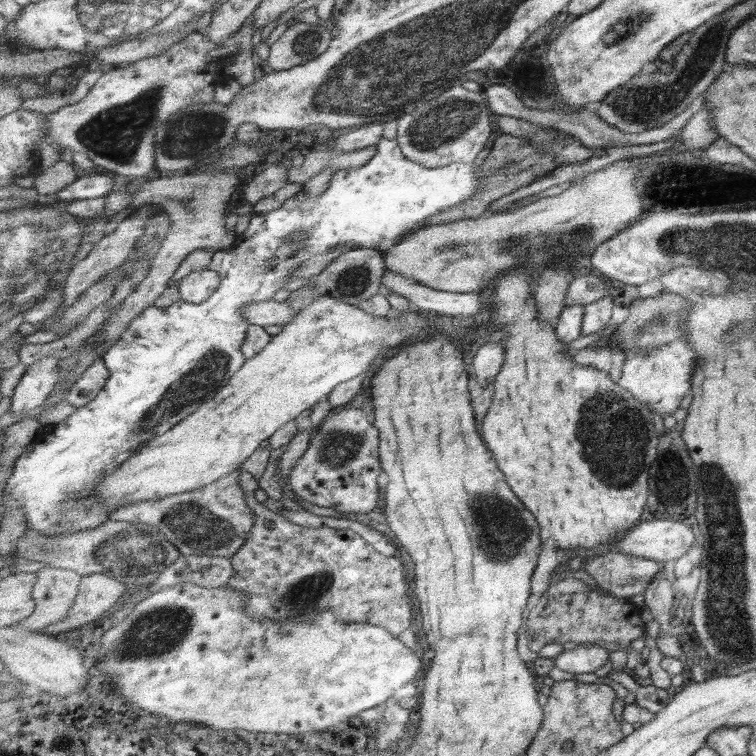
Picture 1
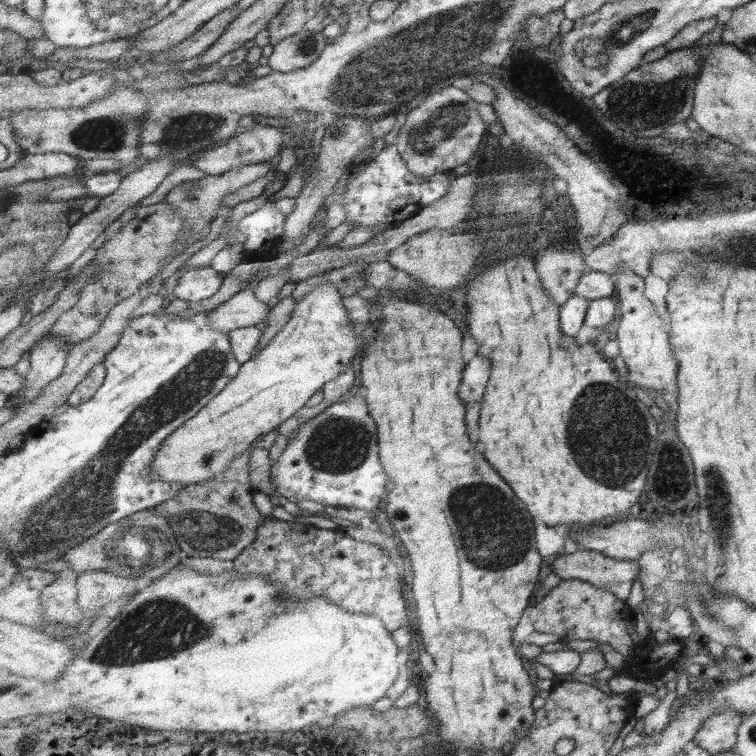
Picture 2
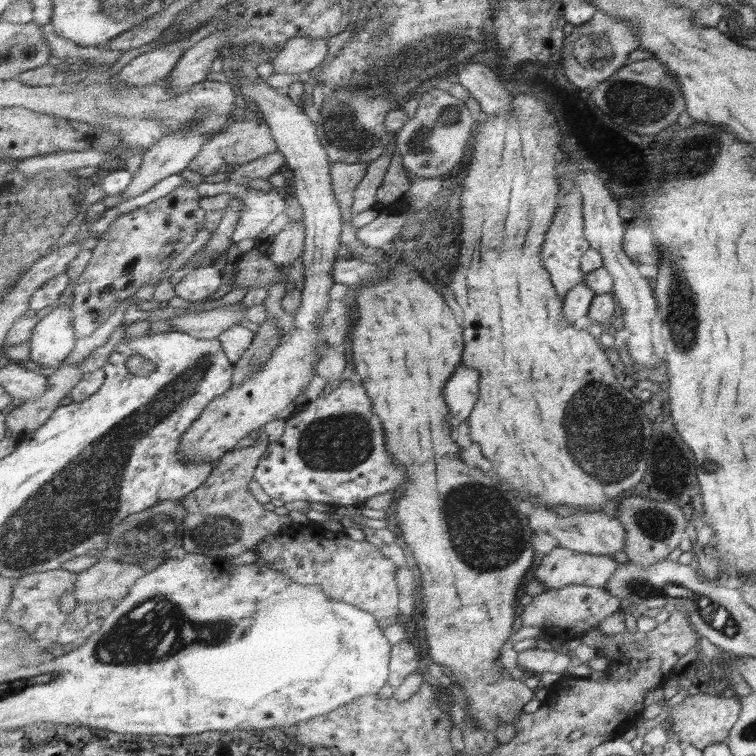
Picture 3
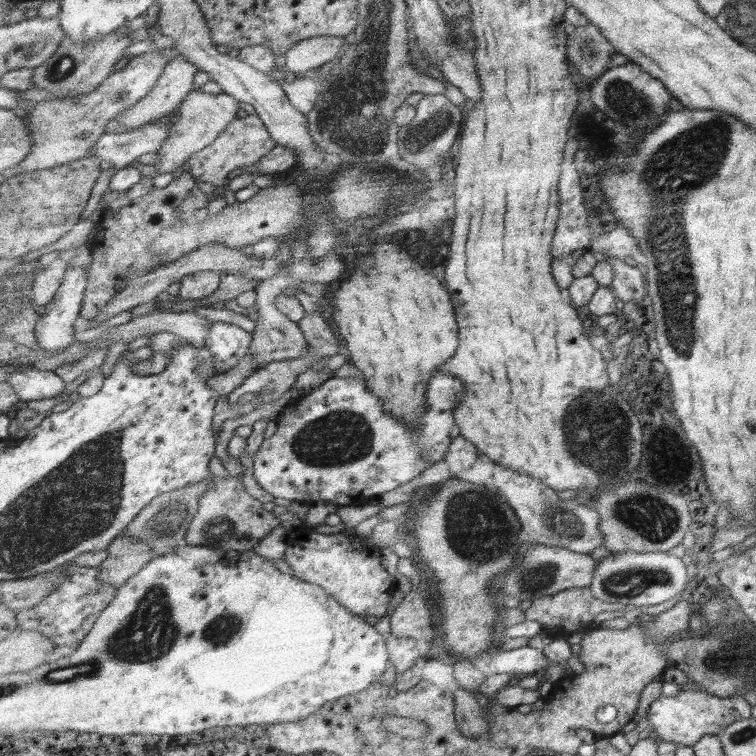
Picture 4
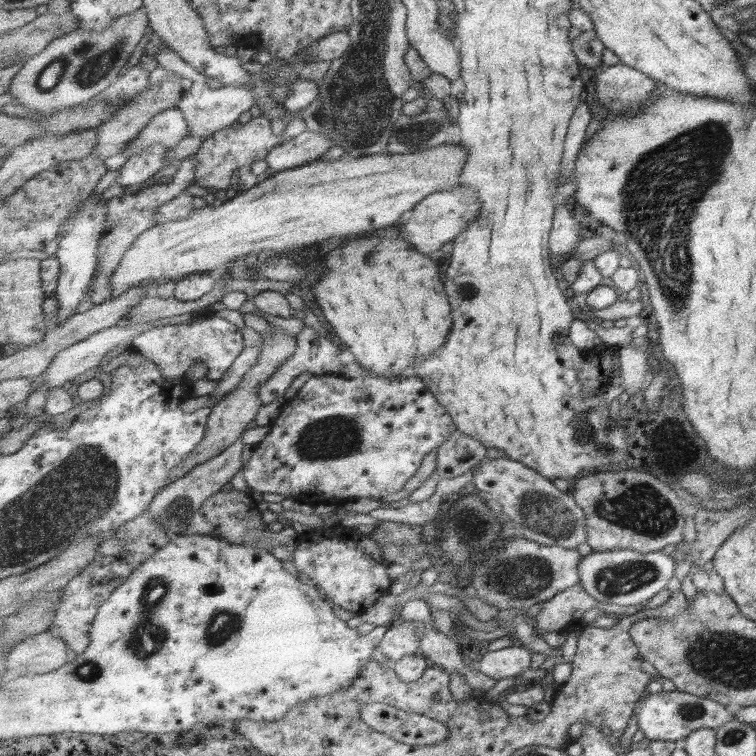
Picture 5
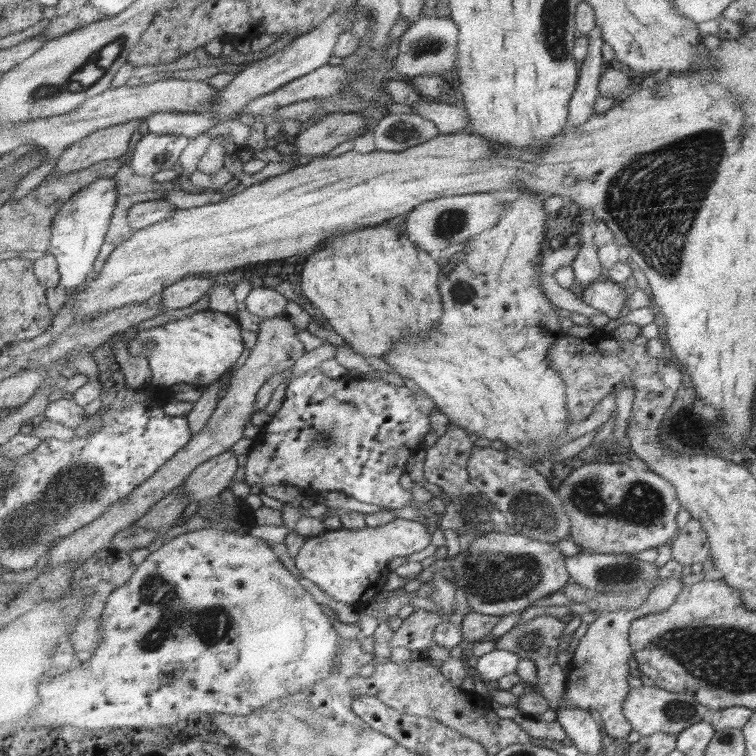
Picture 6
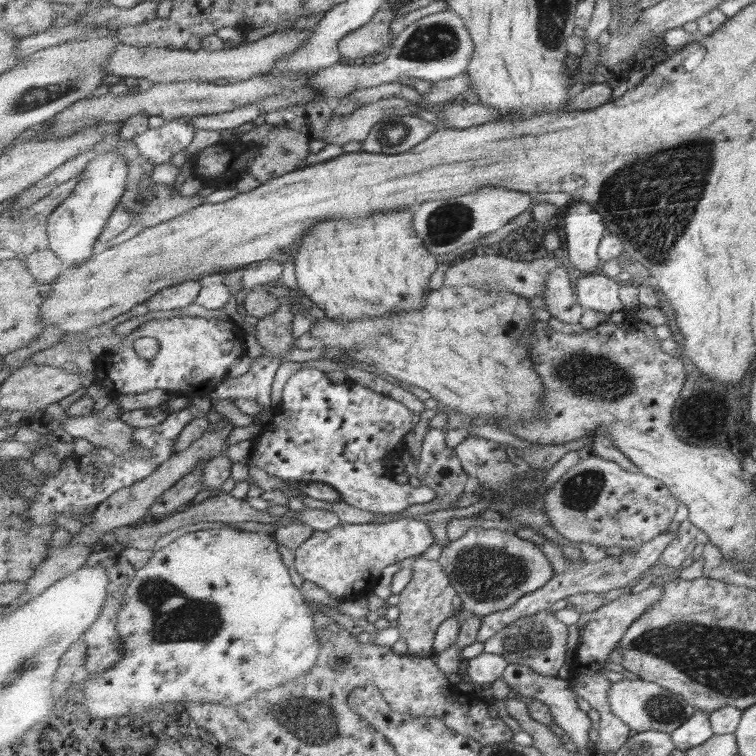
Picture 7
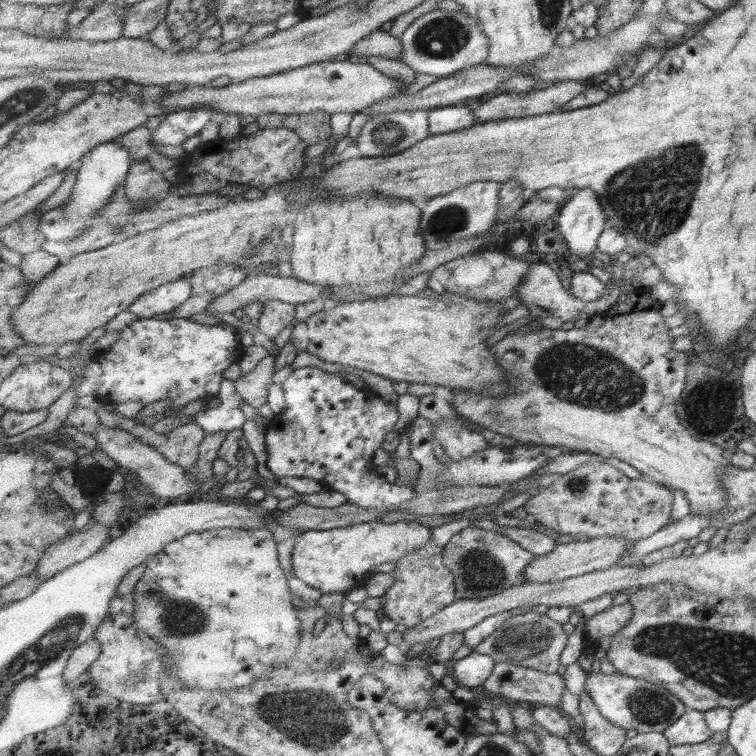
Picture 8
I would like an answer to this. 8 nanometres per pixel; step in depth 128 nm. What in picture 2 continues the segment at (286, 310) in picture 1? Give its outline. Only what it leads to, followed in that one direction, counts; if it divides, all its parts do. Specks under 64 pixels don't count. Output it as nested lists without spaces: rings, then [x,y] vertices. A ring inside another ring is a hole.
[[[245,288],[210,311],[209,321],[215,329],[233,331],[264,322],[271,306],[257,298],[254,288]]]

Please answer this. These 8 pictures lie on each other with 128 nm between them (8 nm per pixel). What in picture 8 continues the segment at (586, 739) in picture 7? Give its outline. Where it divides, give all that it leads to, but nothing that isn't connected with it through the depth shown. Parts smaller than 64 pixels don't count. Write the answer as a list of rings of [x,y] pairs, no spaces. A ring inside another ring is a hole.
[[[496,662],[493,674],[481,689],[489,696],[499,696],[510,703],[538,702],[562,710],[565,678],[557,673],[549,674],[534,668]]]

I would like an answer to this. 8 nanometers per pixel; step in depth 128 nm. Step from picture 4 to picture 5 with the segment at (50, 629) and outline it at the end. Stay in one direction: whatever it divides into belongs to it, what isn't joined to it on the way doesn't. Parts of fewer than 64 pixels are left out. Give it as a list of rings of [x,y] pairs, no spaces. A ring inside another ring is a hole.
[[[99,553],[81,573],[68,582],[62,592],[61,601],[55,605],[55,619],[52,625],[59,628],[61,638],[67,642],[71,654],[84,653],[89,647],[92,626],[99,609],[111,594],[125,583],[133,570],[131,564],[125,562],[119,555],[103,556]]]

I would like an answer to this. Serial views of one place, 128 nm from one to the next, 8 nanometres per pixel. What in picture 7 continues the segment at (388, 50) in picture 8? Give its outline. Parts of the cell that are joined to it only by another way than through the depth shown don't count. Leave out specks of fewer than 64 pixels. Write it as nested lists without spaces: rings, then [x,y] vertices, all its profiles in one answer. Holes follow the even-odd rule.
[[[383,9],[377,12],[364,28],[347,34],[342,40],[339,44],[342,56],[350,62],[360,62],[370,54],[386,53],[391,46],[391,20],[394,18],[394,10]]]

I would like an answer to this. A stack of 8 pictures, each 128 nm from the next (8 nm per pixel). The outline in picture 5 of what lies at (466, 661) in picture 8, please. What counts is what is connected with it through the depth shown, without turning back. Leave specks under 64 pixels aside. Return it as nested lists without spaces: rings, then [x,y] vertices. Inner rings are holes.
[[[519,643],[516,646],[489,651],[480,659],[478,668],[497,680],[517,676],[531,669],[533,652]]]

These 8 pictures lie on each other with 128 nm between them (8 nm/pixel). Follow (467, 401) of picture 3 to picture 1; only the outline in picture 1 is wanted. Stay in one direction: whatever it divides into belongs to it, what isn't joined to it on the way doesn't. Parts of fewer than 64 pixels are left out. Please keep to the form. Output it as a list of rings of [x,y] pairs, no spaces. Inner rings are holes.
[[[489,341],[482,345],[473,356],[473,369],[477,384],[487,388],[495,382],[497,374],[505,364],[505,348],[498,341]]]

